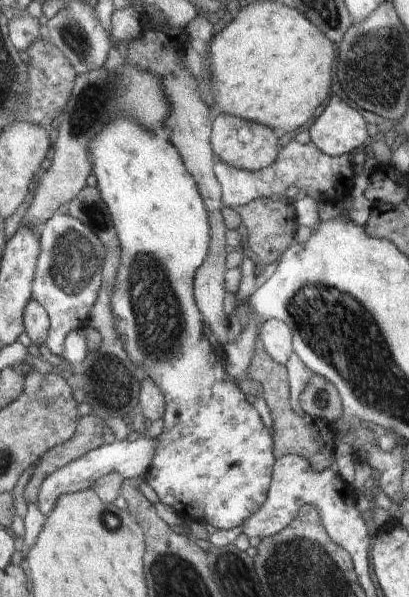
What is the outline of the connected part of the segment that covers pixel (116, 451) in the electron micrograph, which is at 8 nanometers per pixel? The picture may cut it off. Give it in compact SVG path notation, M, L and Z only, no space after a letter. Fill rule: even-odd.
M140 436L135 441L114 441L112 444L103 443L99 448L90 450L87 454L84 454L81 458L69 462L63 468L51 472L41 488L39 488L39 494L36 496L35 504L39 507L39 512L47 516L57 499L61 494L77 492L77 490L89 489L93 486L99 478L107 476L107 474L117 473L121 474L124 479L135 478L135 476L146 476L147 469L151 466L151 460L157 452L157 446L159 446L159 440L152 439L149 436Z

